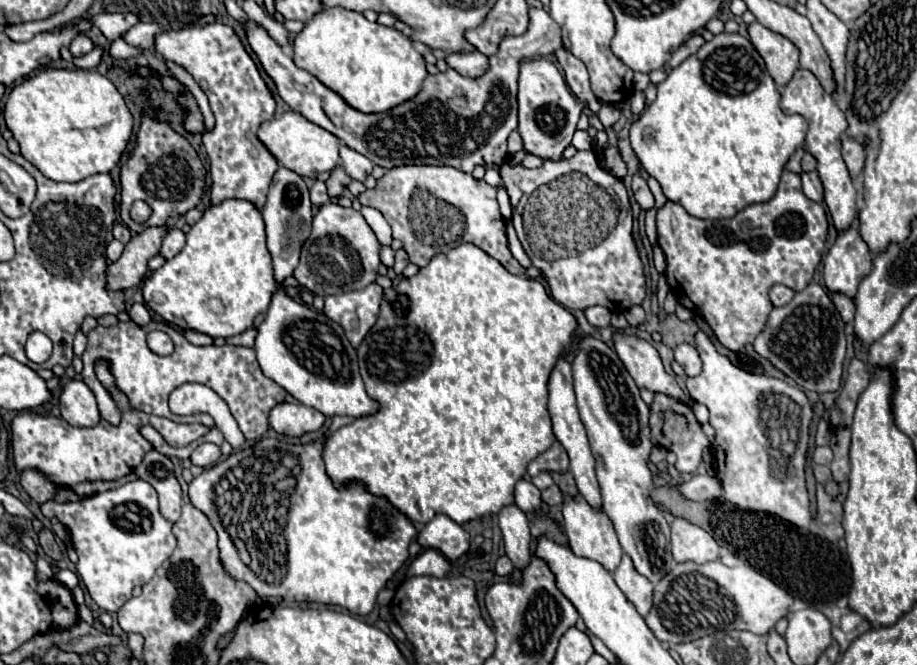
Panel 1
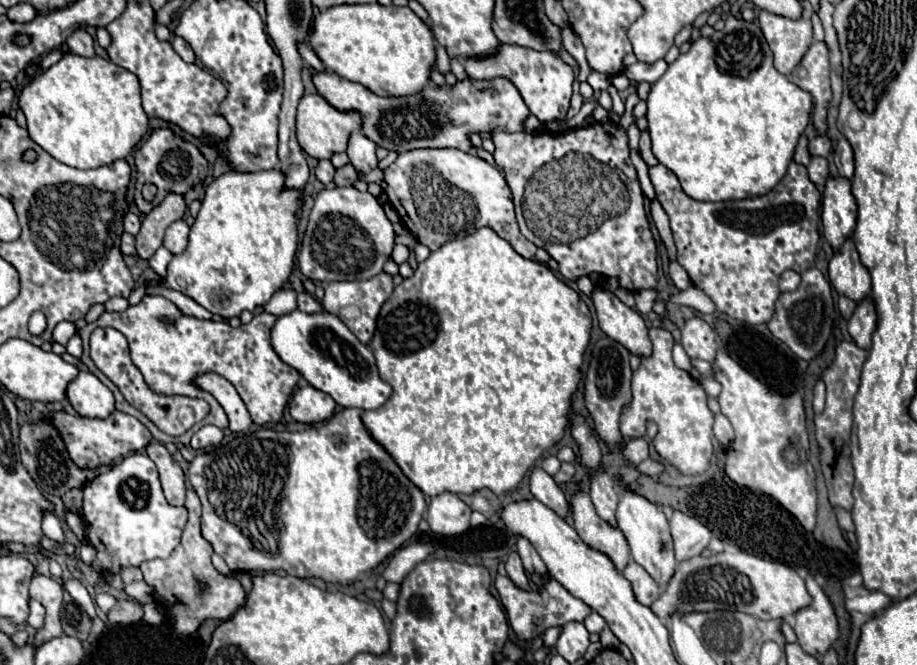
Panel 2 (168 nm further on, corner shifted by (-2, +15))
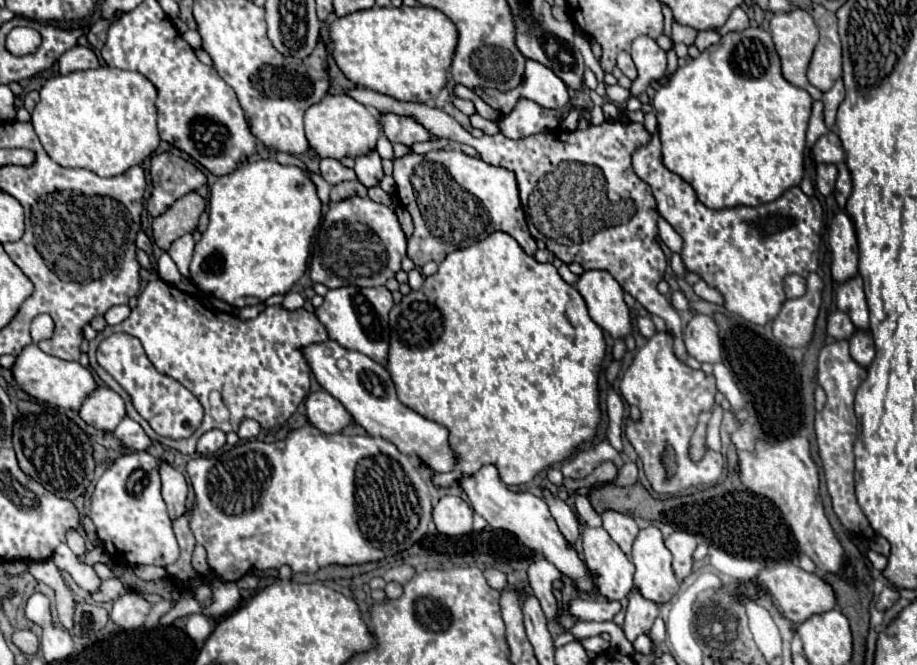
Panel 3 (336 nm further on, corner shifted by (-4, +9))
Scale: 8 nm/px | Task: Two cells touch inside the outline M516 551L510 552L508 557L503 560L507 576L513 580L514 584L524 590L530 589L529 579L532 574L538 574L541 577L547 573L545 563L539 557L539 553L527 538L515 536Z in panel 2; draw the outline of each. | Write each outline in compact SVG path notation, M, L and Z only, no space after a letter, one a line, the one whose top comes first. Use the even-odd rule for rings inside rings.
M515 536L516 541L516 552L519 553L519 557L522 560L524 570L529 577L534 577L532 574L538 574L537 577L541 577L547 573L545 563L539 557L539 553L535 550L535 547L527 538L523 536Z
M510 552L508 557L503 560L505 563L505 570L507 571L507 576L513 580L514 584L519 586L519 588L524 588L524 590L530 589L529 579L524 570L522 560L519 557L518 552Z

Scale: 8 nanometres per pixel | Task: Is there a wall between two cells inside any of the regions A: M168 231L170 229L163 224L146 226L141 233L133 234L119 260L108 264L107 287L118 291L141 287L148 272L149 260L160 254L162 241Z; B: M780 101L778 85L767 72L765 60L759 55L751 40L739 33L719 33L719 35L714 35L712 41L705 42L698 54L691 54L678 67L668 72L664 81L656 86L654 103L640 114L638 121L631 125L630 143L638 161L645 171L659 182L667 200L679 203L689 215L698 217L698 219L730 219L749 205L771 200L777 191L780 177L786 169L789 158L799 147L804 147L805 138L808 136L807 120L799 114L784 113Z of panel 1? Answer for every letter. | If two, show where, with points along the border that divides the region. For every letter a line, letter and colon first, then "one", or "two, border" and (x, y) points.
A: one
B: one

